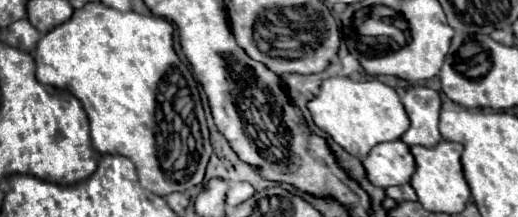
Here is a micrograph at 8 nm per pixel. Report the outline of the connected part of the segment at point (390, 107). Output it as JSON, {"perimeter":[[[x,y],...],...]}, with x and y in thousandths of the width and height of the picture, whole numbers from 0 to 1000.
{"perimeter":[[[707,350],[701,369],[676,355],[625,364],[618,429],[595,465],[595,502],[606,567],[691,733],[703,733],[730,659],[768,650],[792,576],[768,429],[716,350]]]}

